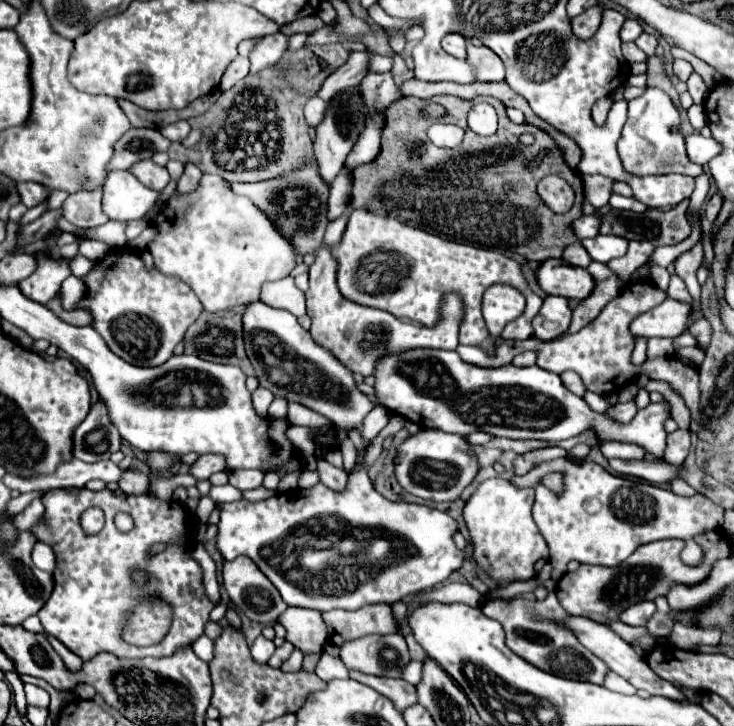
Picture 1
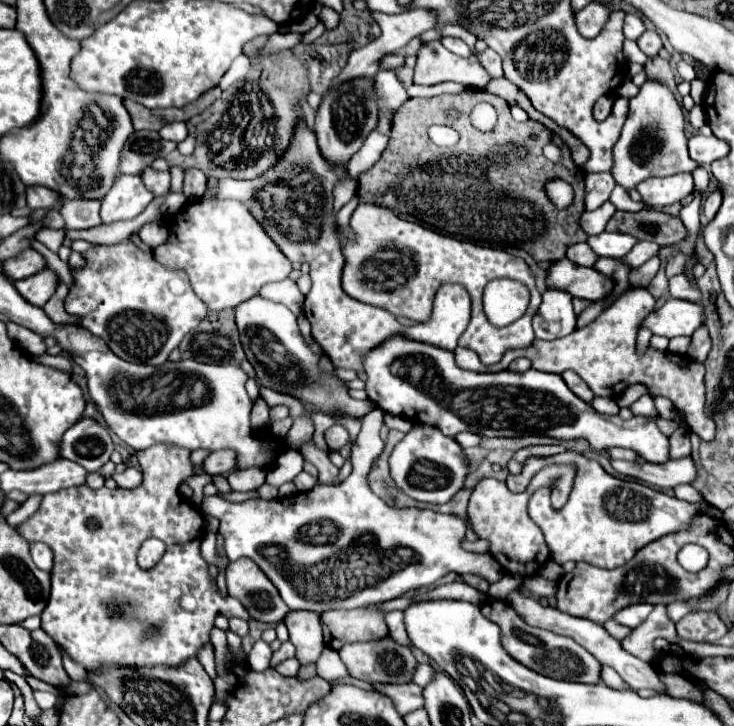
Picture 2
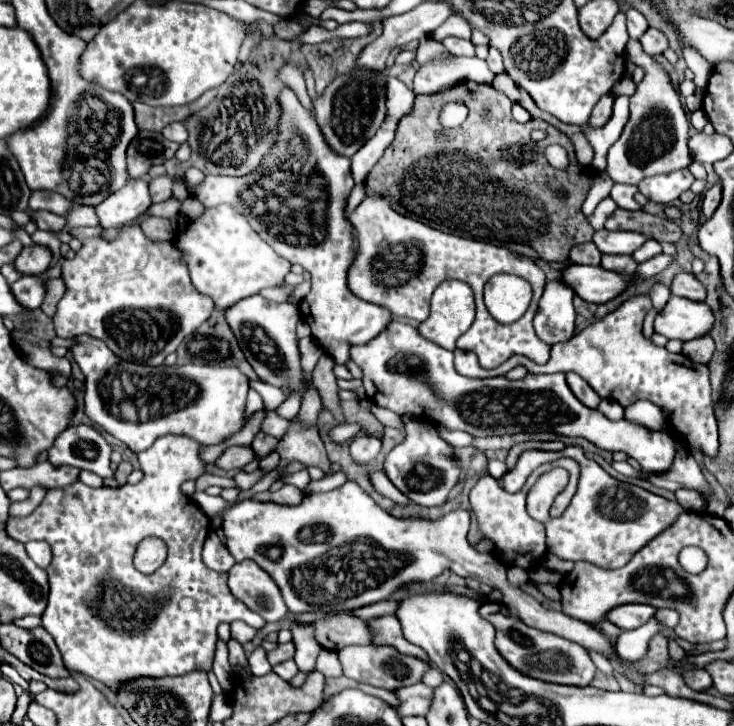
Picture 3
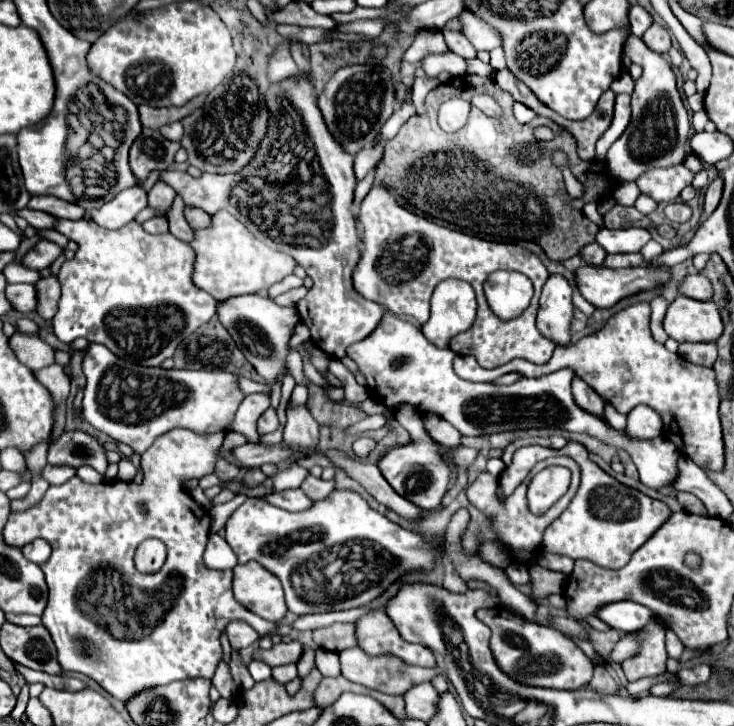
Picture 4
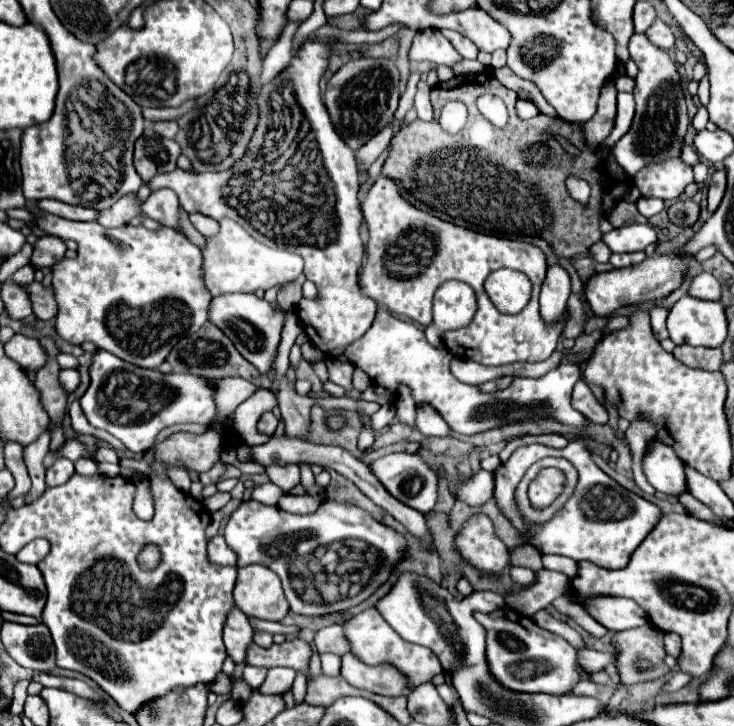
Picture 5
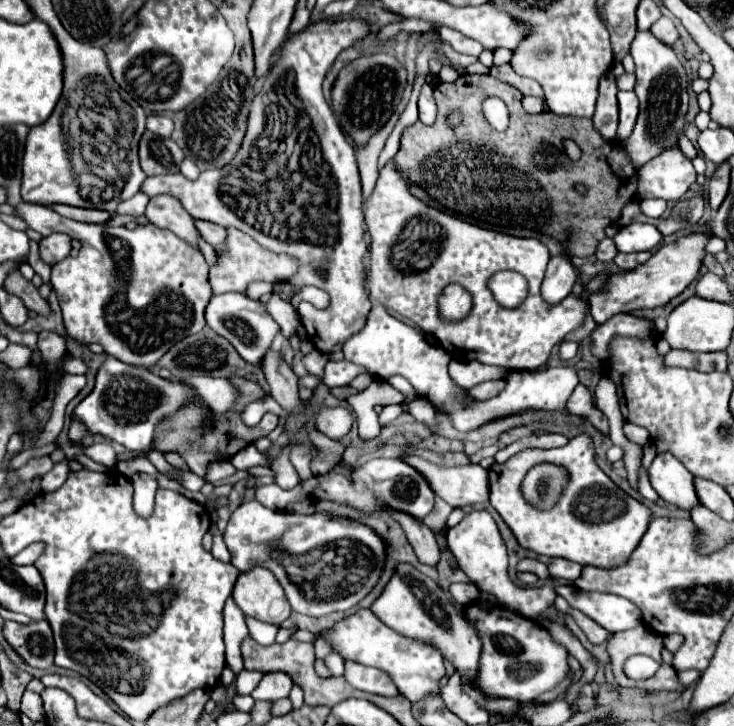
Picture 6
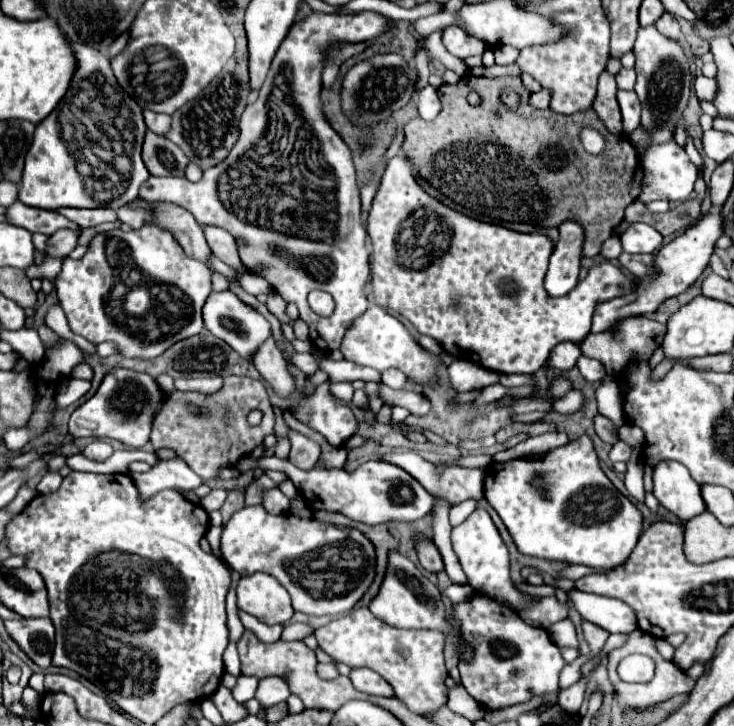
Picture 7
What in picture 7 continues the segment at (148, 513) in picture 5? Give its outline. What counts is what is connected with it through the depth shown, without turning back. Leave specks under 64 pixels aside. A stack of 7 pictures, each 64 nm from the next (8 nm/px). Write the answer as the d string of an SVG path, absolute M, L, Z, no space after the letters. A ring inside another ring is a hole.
M182 458L160 460L158 466L150 468L144 474L130 474L138 494L142 500L150 500L156 492L164 486L168 488L182 488L182 490L196 490L204 481L186 466Z

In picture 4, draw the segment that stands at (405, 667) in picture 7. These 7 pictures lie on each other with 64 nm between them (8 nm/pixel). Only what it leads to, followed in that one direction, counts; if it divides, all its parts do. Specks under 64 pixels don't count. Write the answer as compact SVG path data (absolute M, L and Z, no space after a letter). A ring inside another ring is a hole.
M374 610L366 614L356 622L356 628L358 646L372 656L396 654L398 658L404 658L404 662L408 664L418 664L426 668L436 666L436 660L430 654L430 650L402 640L402 636L398 634L396 626L392 624L384 610Z

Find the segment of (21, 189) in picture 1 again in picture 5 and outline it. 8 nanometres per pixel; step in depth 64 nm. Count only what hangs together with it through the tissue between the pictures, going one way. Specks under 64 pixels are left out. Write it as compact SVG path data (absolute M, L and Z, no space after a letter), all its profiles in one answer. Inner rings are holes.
M38 200L36 206L48 214L56 214L60 218L68 218L68 220L96 220L96 210L88 210L82 206L72 206L72 204L64 204L60 200Z

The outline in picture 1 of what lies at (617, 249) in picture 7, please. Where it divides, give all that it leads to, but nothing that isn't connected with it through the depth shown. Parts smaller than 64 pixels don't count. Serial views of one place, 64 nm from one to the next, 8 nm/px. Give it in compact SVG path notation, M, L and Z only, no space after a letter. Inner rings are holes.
M580 242L576 244L570 244L566 250L564 250L564 256L562 256L564 262L572 264L572 266L578 266L578 268L586 268L592 260L588 258L588 252L584 250L584 246Z

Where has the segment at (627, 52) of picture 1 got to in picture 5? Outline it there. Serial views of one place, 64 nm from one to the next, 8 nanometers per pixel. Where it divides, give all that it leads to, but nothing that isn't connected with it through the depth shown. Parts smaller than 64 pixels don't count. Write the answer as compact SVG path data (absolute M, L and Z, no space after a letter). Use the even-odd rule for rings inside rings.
M632 34L628 50L630 50L630 58L640 68L634 88L636 114L630 130L612 146L610 154L614 156L616 164L630 178L634 178L640 168L652 162L680 156L690 118L686 114L686 100L680 88L680 74L676 70L674 60L664 50L652 46L644 34Z

